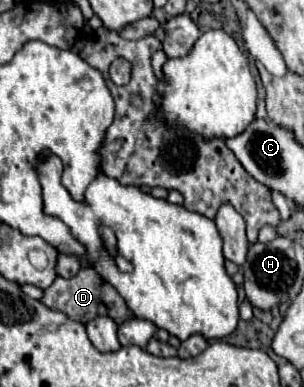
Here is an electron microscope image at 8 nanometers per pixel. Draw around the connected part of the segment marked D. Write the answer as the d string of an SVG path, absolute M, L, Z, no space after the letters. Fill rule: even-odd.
M83 265L75 277L69 277L69 279L57 277L57 279L53 281L53 285L43 291L41 303L47 305L49 309L55 309L55 311L65 313L69 319L79 321L79 323L89 323L91 319L95 319L95 317L99 317L99 315L107 315L107 317L111 317L117 325L121 325L123 321L127 321L127 319L133 317L131 309L125 305L123 297L117 293L117 289L115 289L113 285L109 285L109 283L107 283L93 267L89 267L89 265Z

